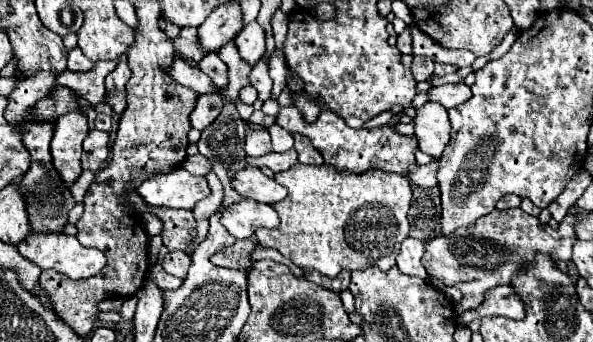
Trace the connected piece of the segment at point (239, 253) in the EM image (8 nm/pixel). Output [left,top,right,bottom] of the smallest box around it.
[211,239,255,271]

